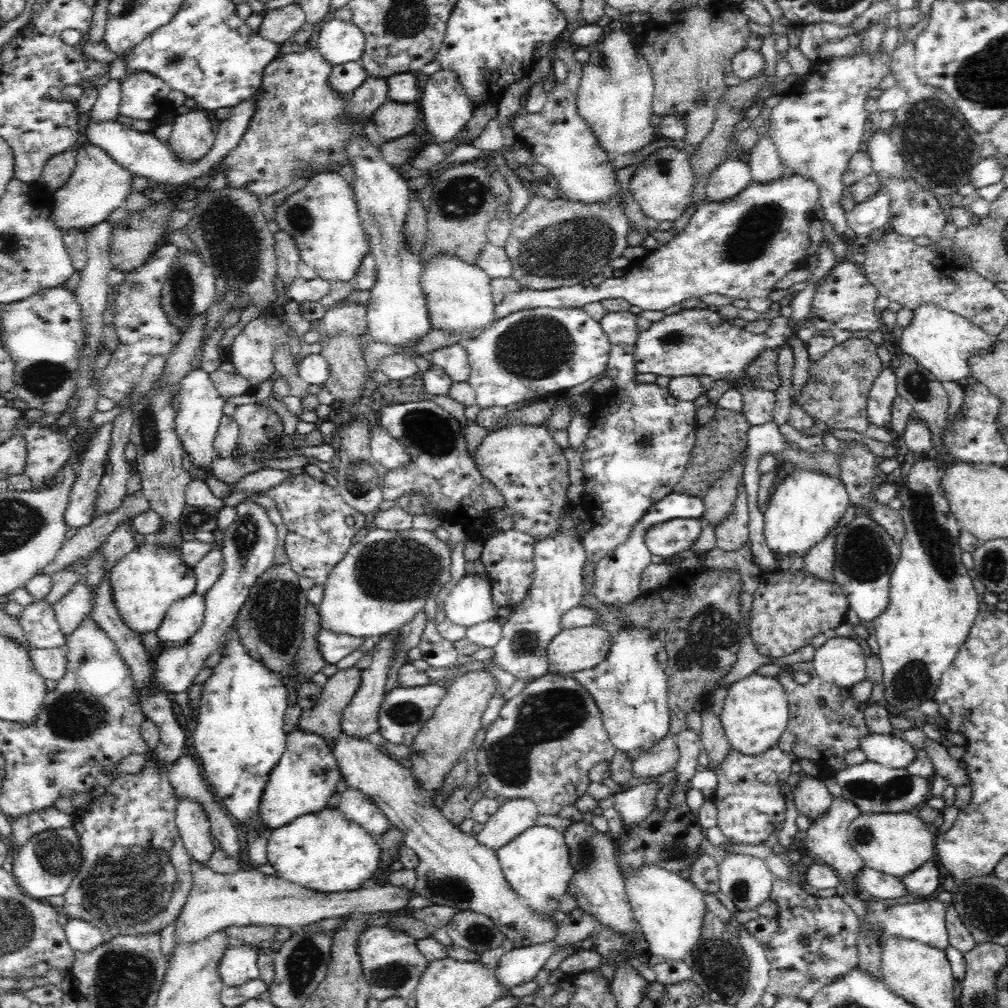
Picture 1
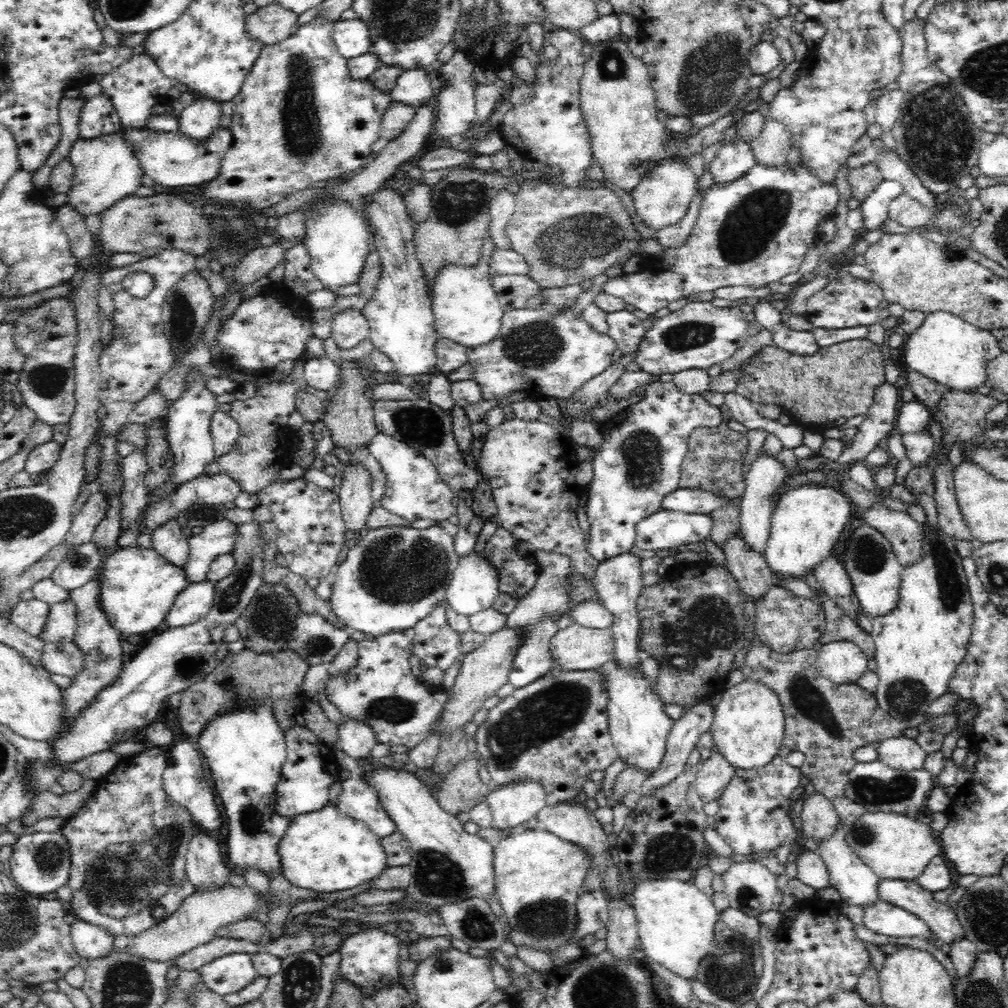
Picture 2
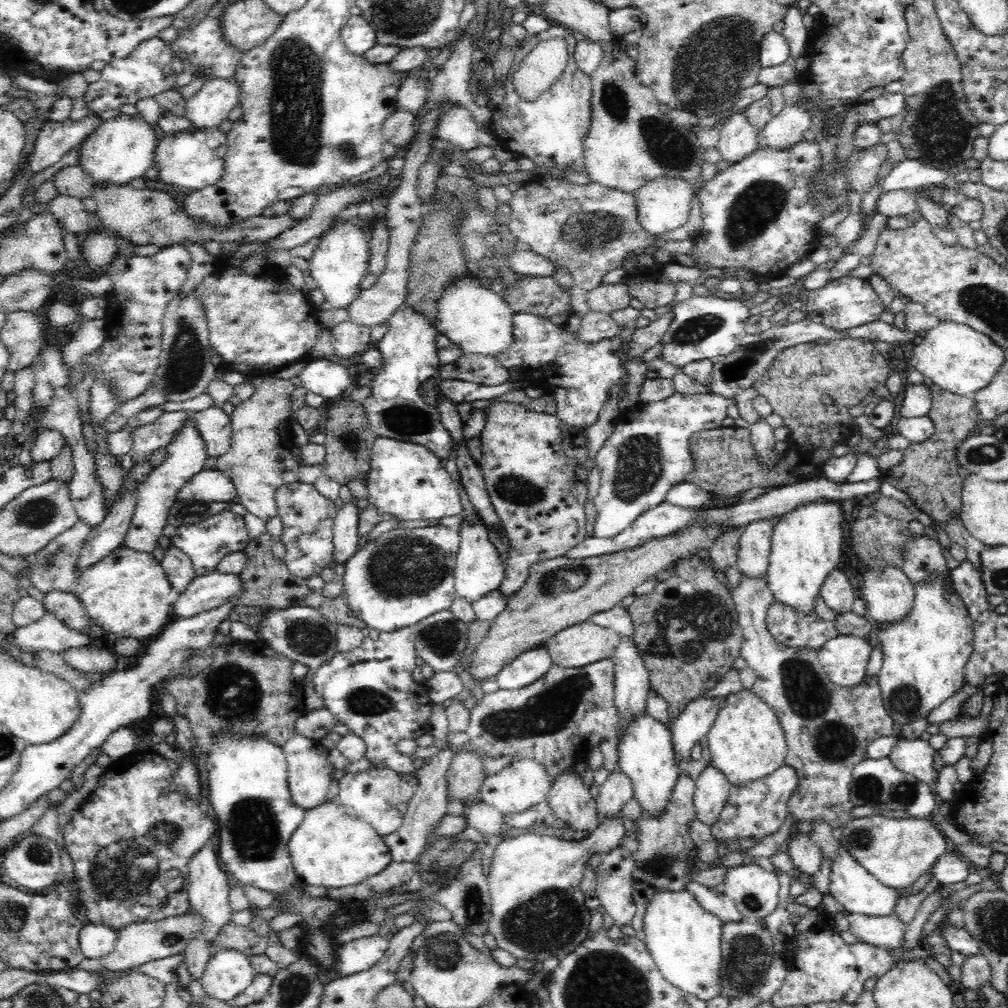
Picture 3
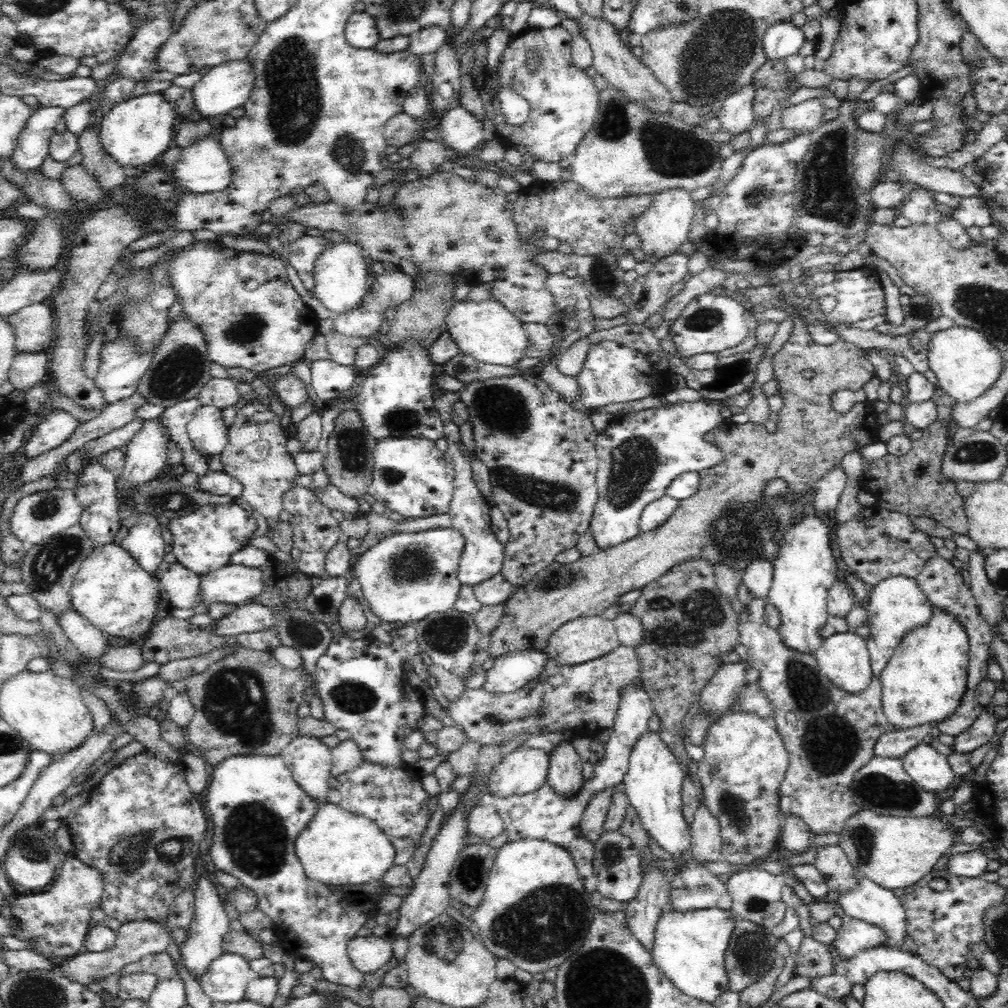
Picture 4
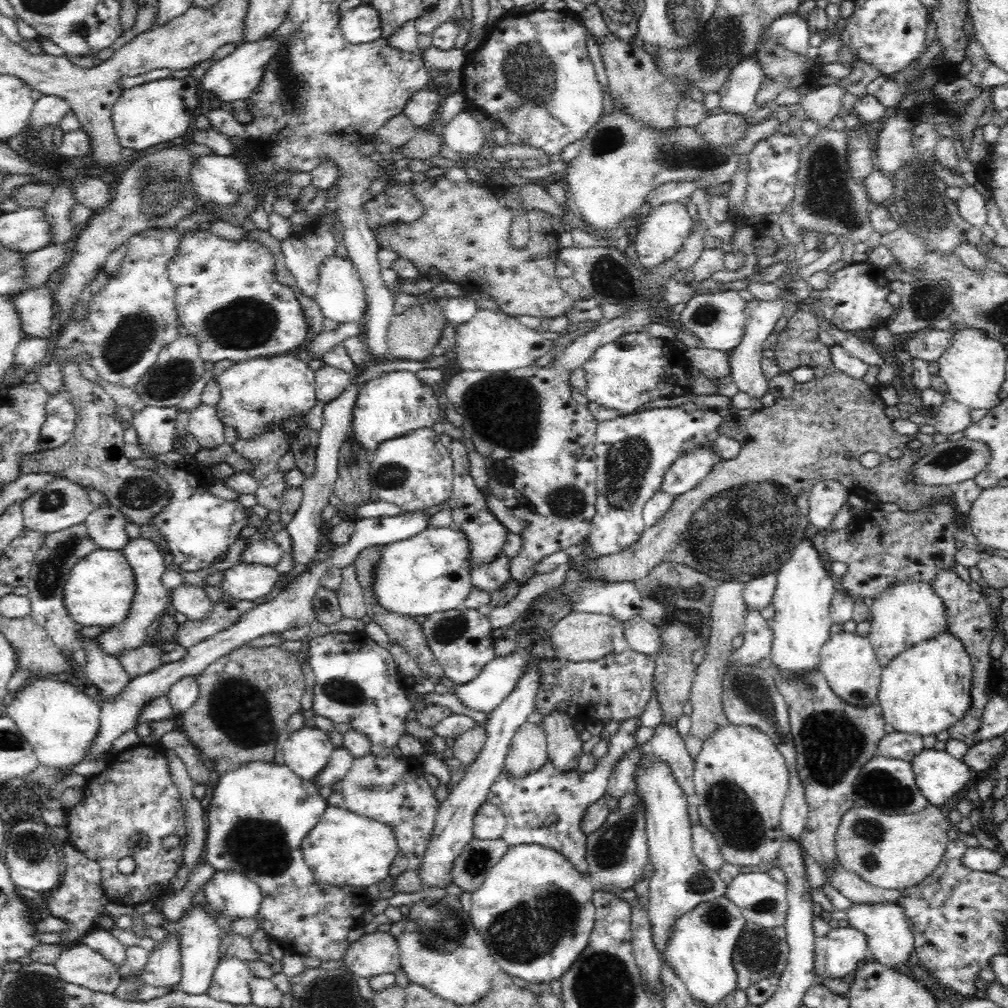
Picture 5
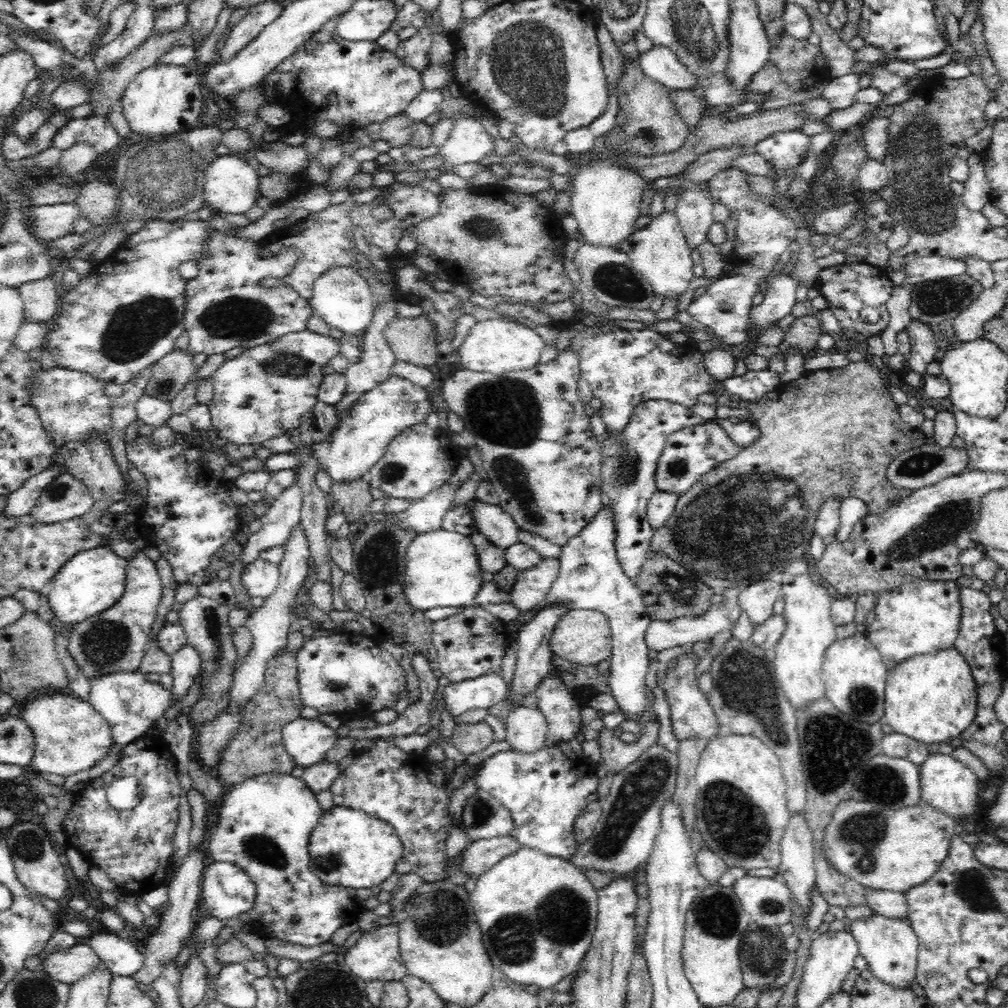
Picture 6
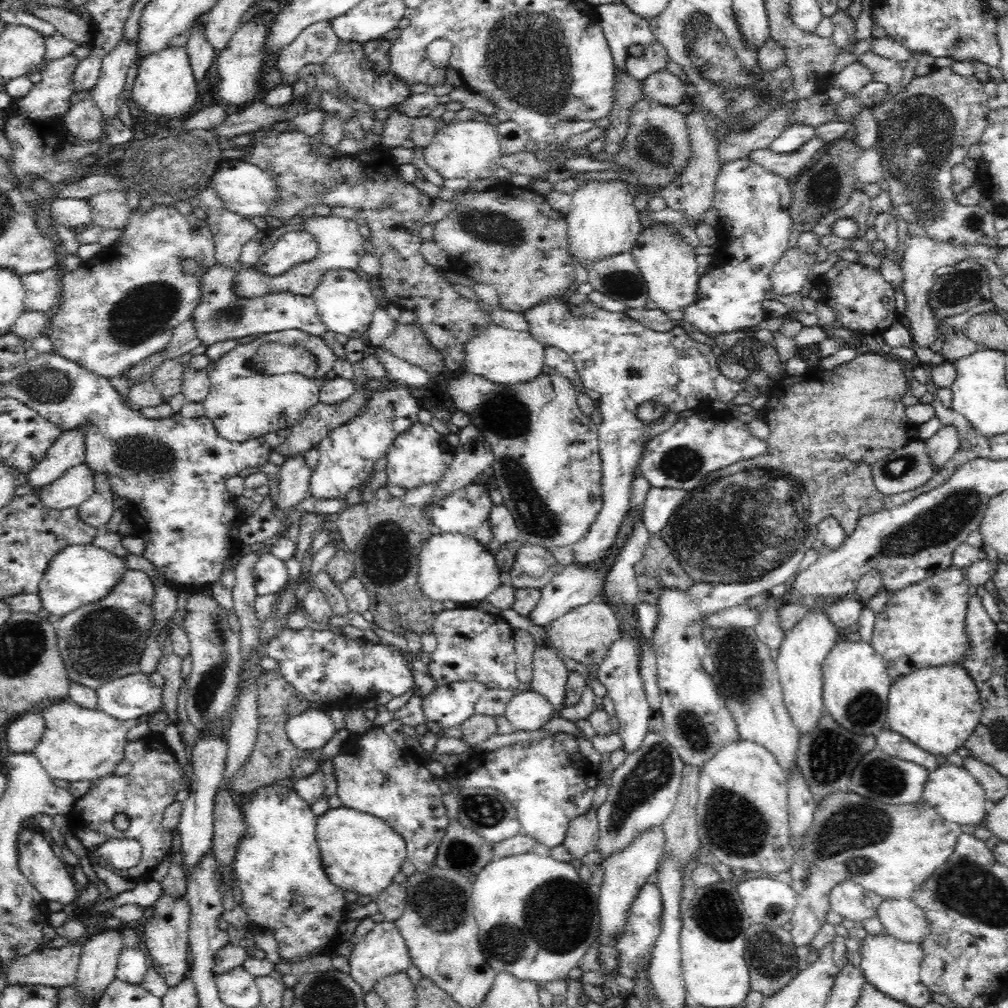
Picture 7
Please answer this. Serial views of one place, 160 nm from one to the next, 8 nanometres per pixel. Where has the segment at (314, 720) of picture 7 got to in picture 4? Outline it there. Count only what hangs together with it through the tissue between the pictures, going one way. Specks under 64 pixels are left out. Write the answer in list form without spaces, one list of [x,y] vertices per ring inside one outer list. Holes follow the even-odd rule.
[[[299,734],[283,748],[280,755],[304,793],[320,804],[326,802],[333,766],[331,748],[322,739]]]

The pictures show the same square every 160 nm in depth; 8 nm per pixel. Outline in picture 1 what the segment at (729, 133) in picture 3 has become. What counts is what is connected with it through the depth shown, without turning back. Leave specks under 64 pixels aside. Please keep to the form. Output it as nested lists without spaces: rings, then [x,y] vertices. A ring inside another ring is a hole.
[[[728,157],[712,172],[706,188],[708,202],[730,202],[753,182],[749,164],[736,157]]]

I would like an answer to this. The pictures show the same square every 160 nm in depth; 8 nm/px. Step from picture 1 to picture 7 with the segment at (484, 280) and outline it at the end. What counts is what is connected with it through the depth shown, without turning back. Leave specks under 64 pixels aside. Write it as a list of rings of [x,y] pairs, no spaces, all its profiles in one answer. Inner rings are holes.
[[[493,322],[466,342],[464,354],[464,372],[487,378],[502,386],[516,385],[536,378],[545,364],[545,346],[529,332],[507,329]]]

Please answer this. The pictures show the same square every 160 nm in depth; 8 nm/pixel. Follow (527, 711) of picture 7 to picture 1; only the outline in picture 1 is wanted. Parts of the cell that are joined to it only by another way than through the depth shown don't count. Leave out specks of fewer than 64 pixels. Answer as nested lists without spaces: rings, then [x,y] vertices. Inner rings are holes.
[[[508,799],[484,823],[484,828],[475,837],[482,845],[497,851],[526,829],[532,828],[538,814],[538,805],[532,799]]]

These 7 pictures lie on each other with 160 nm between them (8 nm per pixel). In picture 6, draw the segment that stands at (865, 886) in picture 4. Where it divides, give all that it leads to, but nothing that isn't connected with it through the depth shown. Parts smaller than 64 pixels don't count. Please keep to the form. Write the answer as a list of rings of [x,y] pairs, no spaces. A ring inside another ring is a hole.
[[[878,914],[852,920],[849,932],[855,938],[859,954],[864,956],[872,974],[890,986],[910,986],[916,978],[919,940],[911,923],[903,918],[886,918]]]

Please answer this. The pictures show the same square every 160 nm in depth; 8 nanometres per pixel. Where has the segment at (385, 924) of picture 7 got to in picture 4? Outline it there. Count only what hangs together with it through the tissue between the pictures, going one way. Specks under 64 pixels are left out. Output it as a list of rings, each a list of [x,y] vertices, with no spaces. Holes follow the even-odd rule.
[[[374,935],[353,938],[347,953],[361,973],[373,973],[394,957],[389,939]]]

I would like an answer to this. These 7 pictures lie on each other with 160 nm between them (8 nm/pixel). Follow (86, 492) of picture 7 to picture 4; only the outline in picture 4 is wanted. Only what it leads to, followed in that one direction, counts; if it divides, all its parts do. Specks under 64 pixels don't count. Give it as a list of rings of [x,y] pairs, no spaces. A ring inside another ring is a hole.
[[[55,488],[44,493],[38,491],[24,496],[17,502],[9,519],[9,528],[28,551],[34,544],[42,543],[48,537],[63,533],[67,528],[79,524],[81,514],[82,507],[74,490]]]

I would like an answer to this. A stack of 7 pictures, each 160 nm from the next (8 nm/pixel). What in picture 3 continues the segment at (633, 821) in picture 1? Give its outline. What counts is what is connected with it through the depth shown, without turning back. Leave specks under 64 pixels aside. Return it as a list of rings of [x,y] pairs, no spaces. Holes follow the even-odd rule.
[[[701,695],[692,700],[678,718],[672,722],[670,732],[674,745],[674,757],[677,764],[692,760],[690,750],[700,738],[710,730],[720,708],[725,704],[724,698],[706,698]]]

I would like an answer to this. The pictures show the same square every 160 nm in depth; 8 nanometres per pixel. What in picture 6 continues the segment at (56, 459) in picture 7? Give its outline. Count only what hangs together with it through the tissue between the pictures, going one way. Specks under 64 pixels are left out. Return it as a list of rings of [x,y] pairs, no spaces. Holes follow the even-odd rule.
[[[50,465],[42,472],[35,474],[24,481],[21,487],[14,492],[7,494],[6,507],[3,510],[8,517],[20,518],[29,514],[36,501],[40,498],[42,491],[54,480],[60,476],[62,471],[60,467]]]

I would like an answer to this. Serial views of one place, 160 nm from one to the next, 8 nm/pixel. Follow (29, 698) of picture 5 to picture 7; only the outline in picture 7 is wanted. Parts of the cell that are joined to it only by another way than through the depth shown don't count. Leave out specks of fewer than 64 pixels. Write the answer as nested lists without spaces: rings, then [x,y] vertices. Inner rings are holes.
[[[67,699],[47,703],[43,712],[44,734],[33,753],[52,780],[77,781],[101,780],[114,776],[116,766],[125,758],[126,734],[136,720],[116,719],[100,710],[88,710]]]

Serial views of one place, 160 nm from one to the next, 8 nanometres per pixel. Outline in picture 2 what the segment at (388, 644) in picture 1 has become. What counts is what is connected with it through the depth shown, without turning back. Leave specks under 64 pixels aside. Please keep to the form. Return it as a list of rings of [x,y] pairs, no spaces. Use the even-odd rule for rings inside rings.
[[[342,718],[341,723],[338,725],[337,744],[350,758],[364,759],[371,756],[370,752],[376,745],[375,734],[372,727],[361,720]]]

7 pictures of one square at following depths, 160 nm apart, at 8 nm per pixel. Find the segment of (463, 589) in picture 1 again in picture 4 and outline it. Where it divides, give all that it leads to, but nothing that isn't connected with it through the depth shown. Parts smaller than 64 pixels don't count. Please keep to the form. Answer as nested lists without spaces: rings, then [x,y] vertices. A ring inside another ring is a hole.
[[[445,421],[444,438],[448,441],[448,449],[452,453],[451,463],[455,470],[454,494],[447,513],[451,518],[452,528],[462,533],[465,538],[464,550],[459,560],[458,579],[463,585],[470,585],[474,588],[483,580],[488,580],[497,572],[501,572],[505,552],[504,544],[494,534],[492,521],[490,521],[490,507],[476,486],[470,460],[472,454],[462,444],[459,428],[460,426],[454,422]]]

